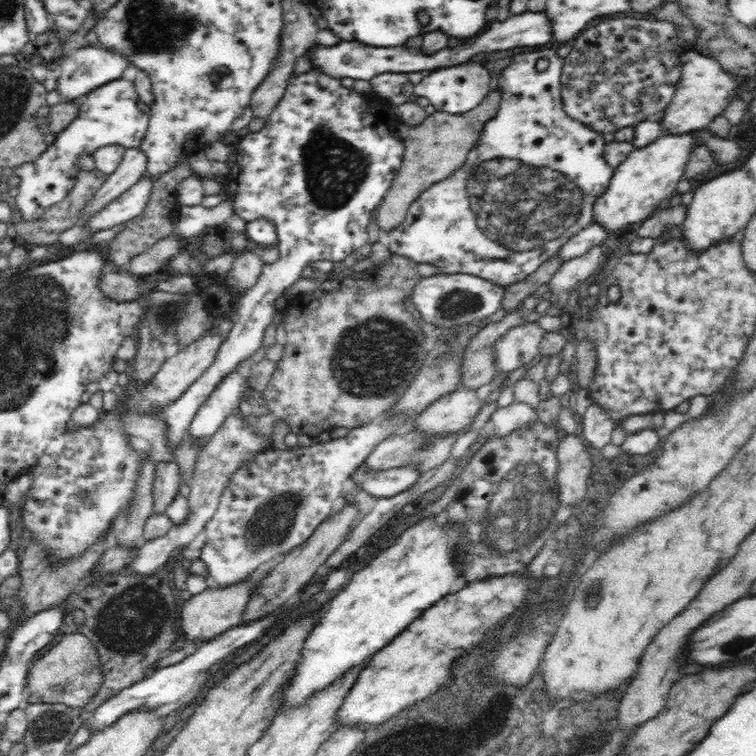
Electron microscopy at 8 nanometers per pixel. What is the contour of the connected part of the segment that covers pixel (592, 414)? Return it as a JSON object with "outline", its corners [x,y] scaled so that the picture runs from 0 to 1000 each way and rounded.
{"outline":[[[792,534],[778,537],[775,546],[766,554],[770,560],[767,577],[780,590],[792,594],[807,586],[807,577],[819,558],[807,550],[806,542],[796,540]]]}

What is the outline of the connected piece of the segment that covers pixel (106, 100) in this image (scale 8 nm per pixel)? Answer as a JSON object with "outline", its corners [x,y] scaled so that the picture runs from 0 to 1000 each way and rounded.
{"outline":[[[148,106],[122,119],[106,132],[106,148],[90,169],[75,177],[71,189],[53,205],[48,214],[19,222],[26,235],[20,249],[21,272],[34,292],[53,290],[58,278],[85,265],[101,243],[107,204],[123,205],[132,196],[151,192],[165,198],[181,196],[196,171],[200,140],[192,138],[181,124],[179,112],[169,106]]]}

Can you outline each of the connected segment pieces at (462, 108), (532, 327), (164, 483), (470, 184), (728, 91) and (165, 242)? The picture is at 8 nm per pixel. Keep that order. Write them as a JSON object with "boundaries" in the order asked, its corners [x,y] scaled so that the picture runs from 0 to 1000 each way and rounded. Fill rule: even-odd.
{"boundaries":[[[[619,81],[616,85],[598,90],[579,91],[570,95],[546,118],[546,124],[558,136],[566,136],[577,148],[590,148],[599,153],[611,153],[627,143],[632,143],[635,127],[646,127],[649,98],[642,90],[640,82]]],[[[690,427],[672,437],[653,458],[653,485],[657,492],[677,492],[704,479],[721,437],[710,427]]],[[[229,610],[205,612],[205,618],[201,680],[217,681],[222,668],[235,653],[235,643],[239,639],[238,620]]],[[[714,66],[714,69],[701,69],[701,71],[685,71],[685,74],[680,73],[675,78],[676,83],[664,93],[659,103],[659,112],[663,114],[660,148],[656,151],[656,155],[642,161],[636,180],[626,198],[618,204],[614,217],[593,235],[577,241],[566,251],[562,251],[566,259],[561,259],[561,254],[558,254],[558,258],[542,272],[540,286],[536,287],[537,292],[521,304],[508,308],[503,317],[519,333],[529,335],[529,339],[540,340],[552,348],[574,351],[579,356],[579,362],[623,362],[659,377],[667,381],[667,384],[671,378],[688,373],[700,362],[709,360],[718,347],[737,336],[739,328],[755,312],[765,310],[765,307],[772,304],[783,295],[787,266],[794,257],[799,257],[803,251],[812,228],[812,222],[802,214],[798,205],[804,181],[783,173],[783,171],[775,168],[766,159],[751,155],[751,151],[746,147],[746,134],[743,134],[743,90],[746,90],[746,79],[733,66]],[[716,77],[725,79],[725,90],[717,93],[717,95],[710,91],[712,79]]],[[[917,63],[911,65],[903,73],[901,90],[903,90],[903,95],[901,97],[893,127],[884,138],[884,142],[868,155],[872,157],[877,172],[880,172],[880,176],[876,176],[876,179],[894,177],[894,180],[899,180],[905,175],[913,175],[913,172],[926,173],[934,171],[937,164],[939,164],[950,151],[956,151],[955,146],[959,146],[960,140],[966,140],[971,123],[976,122],[979,115],[988,108],[975,106],[972,101],[968,101],[968,97],[960,95],[946,77],[929,74]]],[[[234,310],[212,315],[193,333],[181,336],[175,341],[171,347],[169,360],[185,369],[194,362],[201,362],[218,354],[222,347],[238,333],[239,316]]]]}

